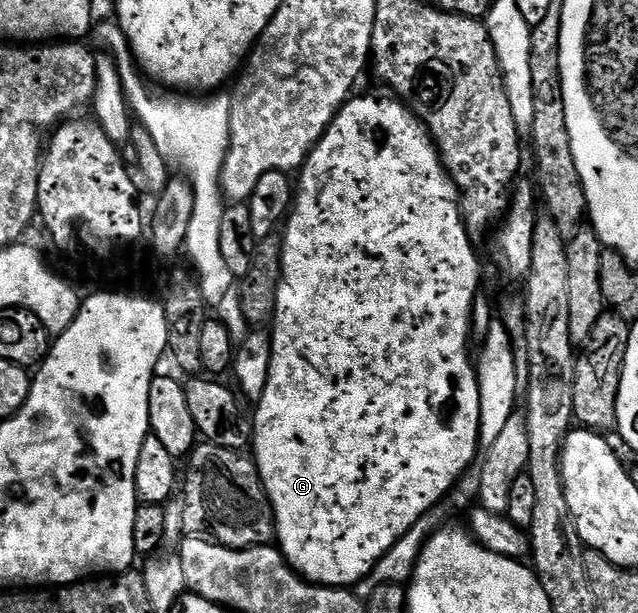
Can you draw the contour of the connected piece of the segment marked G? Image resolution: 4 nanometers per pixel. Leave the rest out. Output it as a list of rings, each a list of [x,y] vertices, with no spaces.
[[[354,95],[354,96],[351,96],[351,98],[350,98],[350,100],[349,100],[349,101],[347,101],[347,102],[346,102],[346,104],[345,104],[345,105],[343,105],[343,106],[342,106],[342,108],[341,108],[341,109],[339,109],[339,111],[338,111],[338,114],[337,114],[337,115],[335,115],[335,117],[334,117],[334,118],[333,118],[333,119],[332,119],[332,123],[331,123],[331,124],[330,124],[330,126],[329,126],[329,127],[328,127],[328,128],[326,128],[326,133],[325,133],[325,135],[323,135],[323,136],[322,136],[322,137],[321,137],[321,138],[320,138],[320,139],[319,139],[319,141],[318,141],[318,142],[316,142],[316,144],[314,144],[314,149],[313,149],[313,150],[312,150],[312,152],[311,152],[311,153],[309,153],[309,155],[308,155],[308,156],[307,156],[307,157],[306,157],[306,163],[305,163],[305,165],[303,165],[303,166],[302,166],[302,168],[301,168],[301,170],[300,170],[300,172],[299,172],[299,173],[298,173],[298,174],[297,174],[297,177],[296,177],[296,192],[295,192],[295,195],[294,195],[294,199],[293,199],[293,202],[292,202],[292,208],[291,208],[291,210],[290,210],[290,212],[289,212],[289,214],[288,214],[288,216],[287,216],[287,218],[286,218],[286,220],[285,220],[285,222],[284,222],[284,230],[285,230],[285,229],[286,229],[286,233],[285,233],[285,232],[283,232],[283,233],[282,233],[282,234],[281,234],[281,239],[282,239],[282,278],[281,278],[281,279],[280,279],[280,283],[279,283],[279,284],[278,284],[278,294],[277,294],[277,295],[276,295],[276,307],[275,307],[275,308],[274,308],[274,315],[273,315],[273,318],[272,318],[272,326],[273,326],[273,325],[274,325],[274,329],[273,329],[273,328],[272,328],[272,332],[271,332],[271,333],[270,333],[270,350],[271,350],[271,351],[272,351],[272,363],[271,363],[271,364],[270,364],[270,370],[269,370],[269,371],[268,371],[268,383],[267,383],[267,384],[266,384],[266,386],[265,386],[265,387],[264,387],[264,391],[263,391],[263,392],[262,392],[262,398],[260,398],[260,400],[258,400],[258,402],[257,402],[257,403],[256,403],[256,408],[255,408],[255,409],[258,409],[258,410],[256,410],[256,411],[255,411],[255,413],[252,413],[252,420],[253,420],[253,423],[254,423],[254,439],[253,439],[253,442],[252,442],[252,460],[253,460],[253,462],[254,462],[254,464],[255,464],[255,465],[257,465],[257,467],[258,467],[258,474],[259,474],[259,475],[260,475],[260,479],[261,479],[261,480],[262,480],[262,482],[263,482],[263,483],[264,483],[264,487],[265,487],[265,488],[266,488],[266,494],[267,494],[267,495],[268,495],[268,499],[269,499],[269,500],[270,500],[270,502],[271,502],[271,503],[272,503],[272,507],[273,507],[273,508],[274,508],[274,528],[275,528],[275,530],[276,530],[276,545],[277,545],[277,548],[278,548],[278,549],[279,549],[279,550],[280,550],[280,552],[281,552],[281,554],[282,554],[282,556],[283,556],[283,557],[285,557],[285,559],[286,559],[286,562],[288,562],[288,563],[289,563],[289,564],[290,564],[290,568],[291,568],[291,569],[293,569],[293,570],[294,570],[294,572],[295,572],[295,573],[297,573],[297,574],[298,574],[298,576],[299,576],[299,577],[305,577],[305,578],[306,578],[306,580],[307,580],[307,581],[309,581],[309,582],[310,582],[310,584],[312,584],[312,585],[328,585],[328,586],[331,586],[331,587],[353,587],[353,586],[355,586],[355,585],[356,585],[356,584],[357,584],[357,583],[358,583],[358,582],[360,582],[360,581],[362,581],[362,580],[363,580],[363,579],[364,579],[364,578],[365,578],[365,577],[367,577],[367,576],[369,576],[369,574],[370,574],[370,572],[371,572],[371,571],[372,571],[372,570],[373,570],[373,569],[374,569],[374,568],[375,568],[375,567],[376,567],[376,566],[377,566],[377,563],[378,563],[378,561],[379,561],[379,560],[381,560],[381,558],[382,558],[382,557],[383,557],[383,556],[385,556],[385,554],[386,554],[386,553],[387,553],[387,552],[389,552],[389,550],[390,550],[390,549],[391,549],[391,548],[392,548],[392,547],[393,547],[393,545],[394,545],[394,544],[395,544],[395,543],[397,543],[397,541],[398,541],[398,540],[400,540],[400,539],[401,539],[401,537],[402,537],[402,536],[403,536],[403,535],[404,535],[404,534],[405,534],[405,533],[406,533],[406,532],[407,532],[407,531],[409,531],[409,529],[410,529],[410,528],[411,528],[411,527],[413,527],[413,525],[414,525],[414,524],[416,524],[416,523],[417,523],[417,521],[418,521],[418,520],[420,520],[420,519],[421,519],[421,518],[422,518],[422,517],[423,517],[423,516],[424,516],[424,515],[425,515],[425,513],[426,513],[426,512],[427,512],[427,511],[428,511],[428,510],[429,510],[429,509],[430,509],[430,508],[432,508],[432,507],[433,507],[433,506],[434,506],[434,505],[435,505],[435,504],[437,504],[437,503],[438,503],[438,502],[440,502],[440,501],[442,501],[442,500],[443,500],[443,498],[445,498],[445,496],[446,496],[446,494],[447,494],[447,493],[448,493],[448,492],[449,492],[449,490],[450,490],[450,489],[451,489],[451,488],[453,488],[453,486],[454,486],[454,485],[455,485],[455,484],[456,484],[456,483],[457,483],[457,481],[458,481],[458,480],[459,480],[459,479],[460,479],[460,477],[461,477],[461,475],[462,475],[462,473],[463,473],[463,472],[465,472],[465,470],[466,470],[466,469],[467,469],[467,468],[469,468],[469,467],[470,467],[470,466],[471,466],[471,465],[473,465],[473,463],[475,463],[475,461],[476,461],[476,458],[477,458],[477,457],[478,457],[478,456],[479,456],[479,453],[480,453],[480,446],[479,446],[479,444],[478,444],[478,432],[479,432],[479,431],[480,431],[480,387],[479,387],[479,386],[478,386],[478,375],[477,375],[477,372],[476,372],[476,365],[475,365],[475,362],[474,362],[474,361],[473,361],[473,360],[472,360],[472,355],[471,355],[471,359],[470,359],[470,341],[471,341],[471,342],[472,342],[472,318],[473,318],[473,316],[474,316],[474,298],[475,298],[475,297],[477,297],[477,296],[479,296],[479,293],[480,293],[480,289],[478,289],[478,280],[480,280],[480,279],[481,279],[481,277],[482,277],[482,269],[481,269],[481,267],[480,267],[480,266],[478,266],[478,257],[477,257],[477,255],[476,255],[476,254],[474,254],[474,245],[475,245],[475,242],[474,242],[474,241],[473,241],[473,240],[472,240],[472,238],[471,238],[471,236],[470,236],[470,234],[469,234],[469,233],[467,233],[467,231],[466,231],[466,223],[465,223],[465,221],[463,221],[463,219],[462,219],[462,211],[461,211],[461,208],[460,208],[460,205],[459,205],[459,202],[458,202],[458,200],[459,200],[459,197],[460,197],[460,194],[459,194],[459,191],[458,191],[458,189],[457,189],[457,187],[456,187],[456,186],[455,186],[455,185],[454,185],[454,180],[452,180],[452,178],[450,178],[450,174],[449,174],[449,173],[447,173],[447,172],[446,172],[446,168],[445,168],[445,167],[444,167],[444,166],[443,166],[443,165],[442,165],[442,158],[441,158],[441,157],[439,157],[439,156],[438,156],[438,149],[437,149],[437,148],[436,148],[436,146],[434,146],[434,140],[432,140],[432,139],[431,139],[431,137],[430,137],[430,133],[429,133],[429,131],[428,131],[428,130],[427,130],[427,129],[426,129],[426,126],[425,126],[425,125],[423,125],[423,123],[422,123],[422,120],[420,120],[420,119],[419,119],[419,118],[418,118],[418,116],[416,116],[416,115],[415,115],[415,113],[414,113],[414,111],[413,111],[413,109],[411,109],[411,108],[410,108],[410,106],[409,106],[409,105],[407,105],[407,104],[405,104],[405,103],[403,103],[403,102],[402,102],[402,101],[401,101],[401,100],[398,100],[398,99],[395,99],[395,98],[394,98],[394,97],[393,97],[393,96],[390,96],[390,97],[391,97],[391,98],[390,98],[390,97],[358,97],[358,96],[359,96],[359,95]]]

